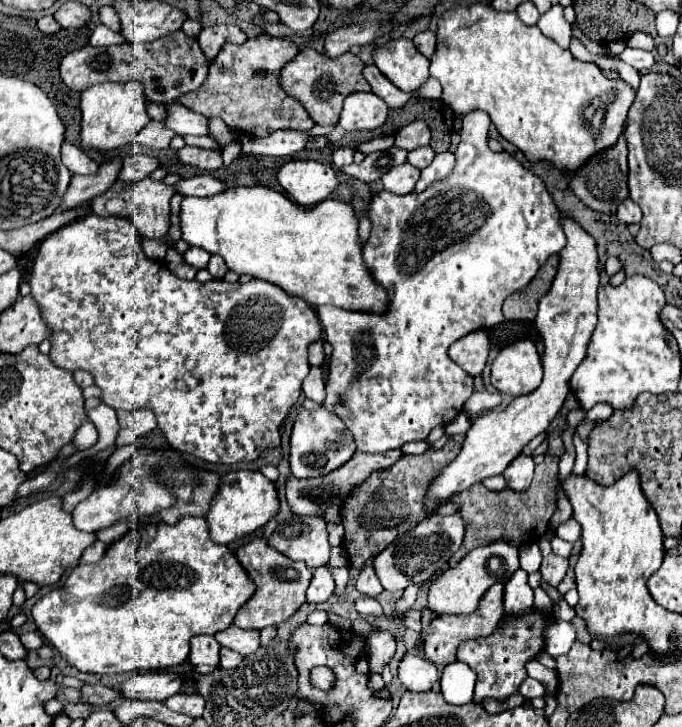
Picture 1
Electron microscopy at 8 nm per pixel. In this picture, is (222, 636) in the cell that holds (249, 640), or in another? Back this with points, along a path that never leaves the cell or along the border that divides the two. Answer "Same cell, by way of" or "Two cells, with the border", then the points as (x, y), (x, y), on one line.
Same cell, by way of (236, 636)

